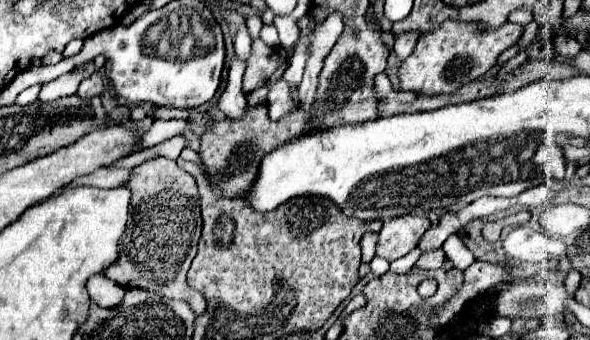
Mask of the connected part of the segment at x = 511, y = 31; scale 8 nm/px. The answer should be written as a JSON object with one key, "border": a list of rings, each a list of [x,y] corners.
{"border":[[[448,19],[446,23],[442,23],[442,27],[422,33],[412,55],[400,61],[400,67],[398,67],[400,91],[414,91],[422,95],[454,93],[462,85],[488,73],[498,63],[500,53],[512,47],[522,35],[522,27],[514,23],[504,23],[498,29],[484,29],[484,31],[476,27],[482,27],[482,25]]]}

